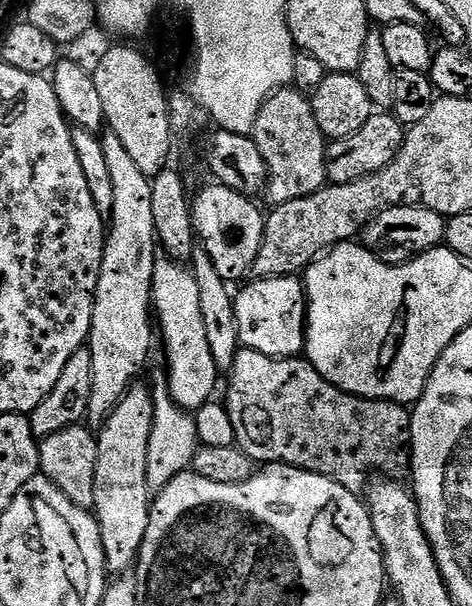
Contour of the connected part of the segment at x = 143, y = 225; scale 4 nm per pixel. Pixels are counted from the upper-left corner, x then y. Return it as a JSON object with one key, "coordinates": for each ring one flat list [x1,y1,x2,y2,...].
{"coordinates":[[106,132,101,142,107,155,107,171,111,175,113,188,113,212,107,225,105,254,97,280,97,290,93,292,93,318,87,348,91,355,91,399,87,421,90,426,100,427,105,424,123,399,123,395,138,380,141,368,149,361,149,352,155,341,155,317,151,310,153,301,153,272,159,256,157,232,155,231,155,211,151,208,151,187,153,182,139,166,127,155,123,143,115,134]]}

